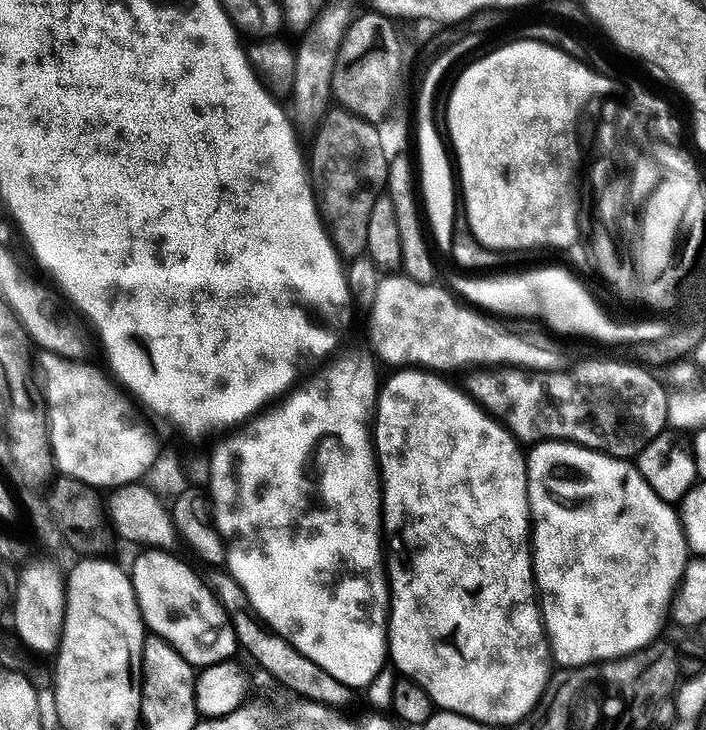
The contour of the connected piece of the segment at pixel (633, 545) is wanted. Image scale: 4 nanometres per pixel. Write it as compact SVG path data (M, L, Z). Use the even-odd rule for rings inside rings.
M543 440L541 444L531 445L526 459L528 461L528 511L532 518L532 530L530 533L530 539L532 541L532 573L536 579L540 618L544 621L544 632L548 636L548 650L552 654L553 661L560 668L580 668L584 664L599 664L601 660L617 660L619 656L629 656L632 652L636 652L640 648L645 648L647 644L653 643L659 637L656 635L659 634L664 620L666 624L666 621L669 619L672 597L675 596L677 588L680 587L680 579L684 577L684 571L690 559L688 543L680 525L680 517L677 509L673 505L667 504L662 498L658 498L658 494L654 494L654 490L650 490L646 478L642 478L642 474L636 469L635 463L632 460L619 460L616 456L607 456L606 454L595 452L589 448L583 448L577 444L569 444L567 440Z

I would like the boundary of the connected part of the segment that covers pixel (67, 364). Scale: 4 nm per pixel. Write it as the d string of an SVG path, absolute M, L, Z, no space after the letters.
M41 351L38 368L42 373L44 398L48 405L48 437L52 442L55 467L63 475L73 476L101 490L134 484L143 478L156 456L161 455L162 448L155 434L144 428L135 406L128 401L129 393L107 371L99 372L92 362L67 360L53 352Z

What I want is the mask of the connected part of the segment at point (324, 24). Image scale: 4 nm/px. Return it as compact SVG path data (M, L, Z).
M325 6L320 9L316 20L299 37L300 45L295 45L296 65L294 66L294 86L290 97L290 112L295 123L319 125L325 112L329 111L332 100L332 75L336 69L336 55L344 41L344 32L348 29L350 15L344 8Z

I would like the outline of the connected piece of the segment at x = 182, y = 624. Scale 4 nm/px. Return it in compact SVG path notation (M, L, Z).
M148 548L137 552L140 553L130 567L130 575L145 629L170 642L170 646L197 670L233 659L238 652L236 635L207 579L200 577L186 561L171 556L171 551Z

